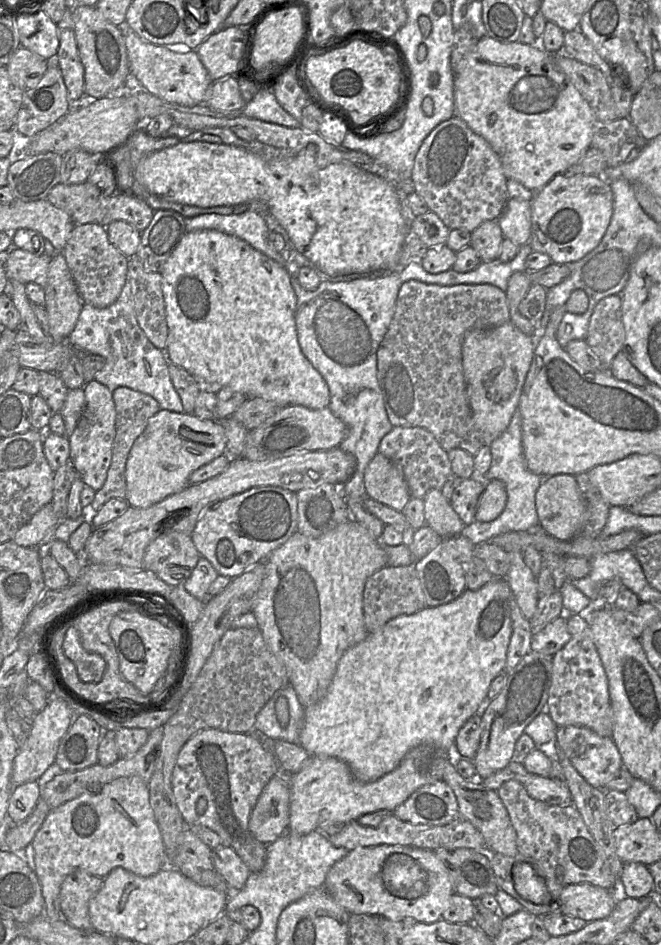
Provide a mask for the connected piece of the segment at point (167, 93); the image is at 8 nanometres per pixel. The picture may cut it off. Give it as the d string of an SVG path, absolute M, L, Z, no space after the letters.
M126 22L118 25L118 27L122 27L123 30L133 86L143 88L169 103L186 107L204 104L205 93L213 81L196 50L183 50L173 46L153 44L139 37Z

